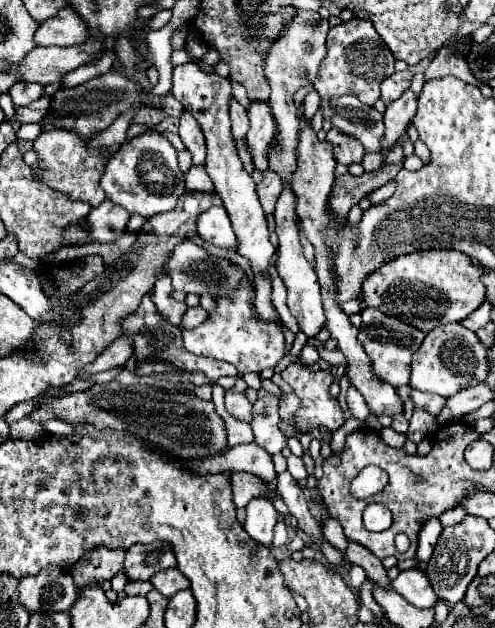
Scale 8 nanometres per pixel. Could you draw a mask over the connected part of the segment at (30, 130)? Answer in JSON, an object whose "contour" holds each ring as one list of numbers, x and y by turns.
{"contour":[[28,123,28,125,20,125,20,129,16,131,20,141,34,141,34,137,42,131,40,123]]}

